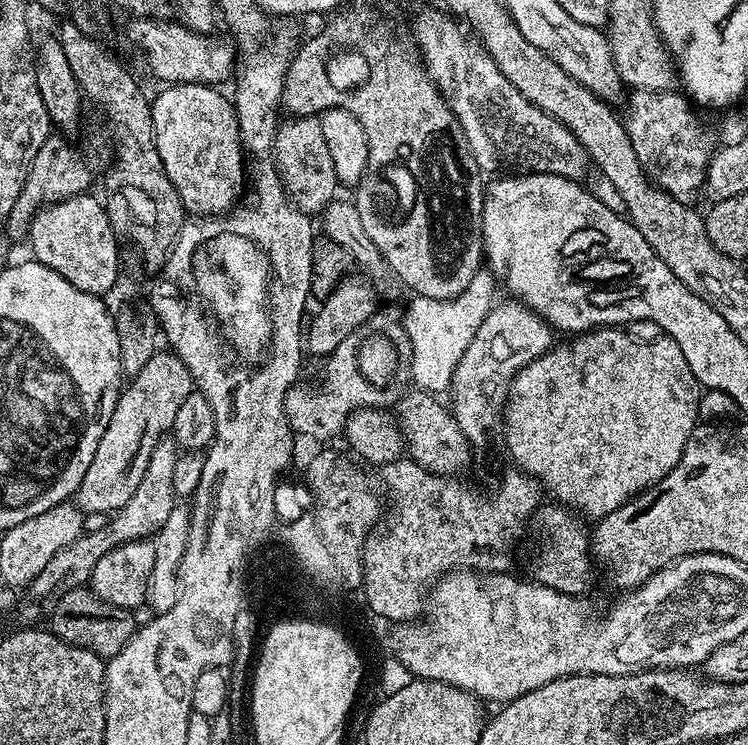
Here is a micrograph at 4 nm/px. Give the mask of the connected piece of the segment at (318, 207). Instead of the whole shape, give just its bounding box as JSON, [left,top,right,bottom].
[273,115,338,213]

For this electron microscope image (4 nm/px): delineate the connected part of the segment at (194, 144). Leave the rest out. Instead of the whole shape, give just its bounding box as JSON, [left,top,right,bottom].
[150,84,246,218]

